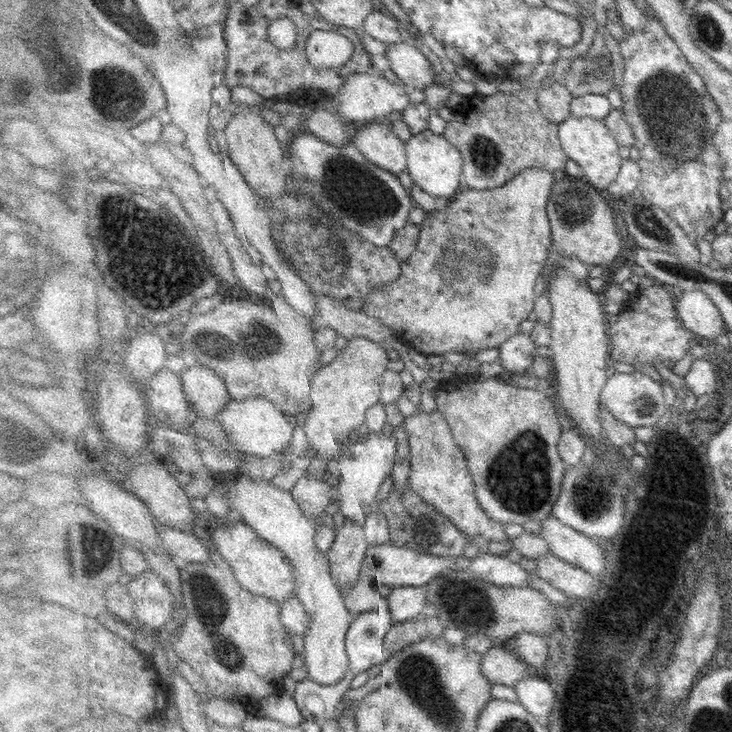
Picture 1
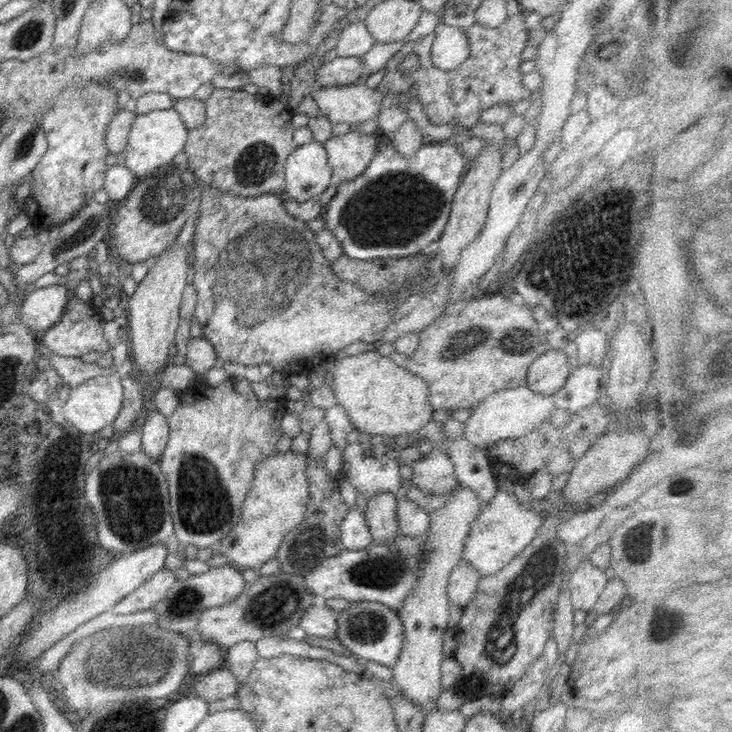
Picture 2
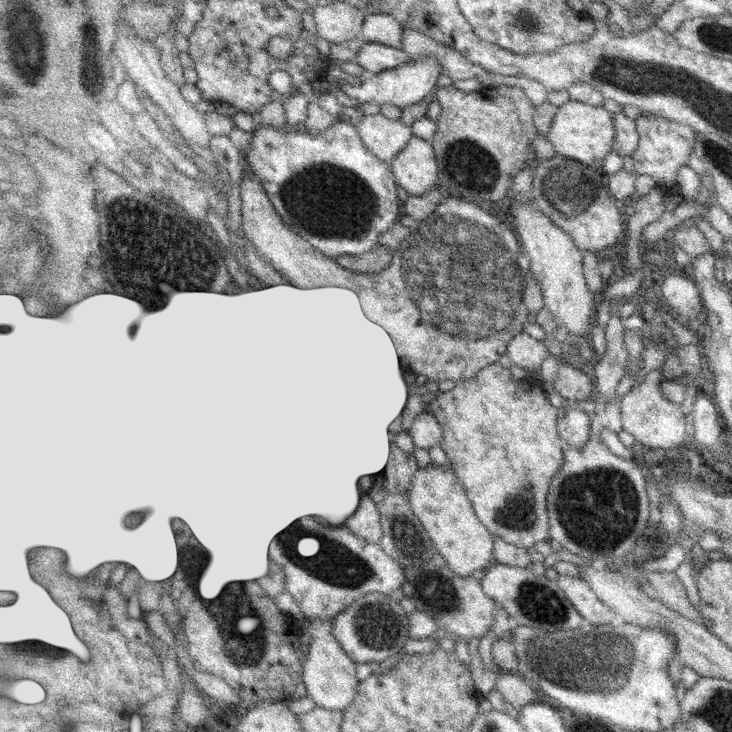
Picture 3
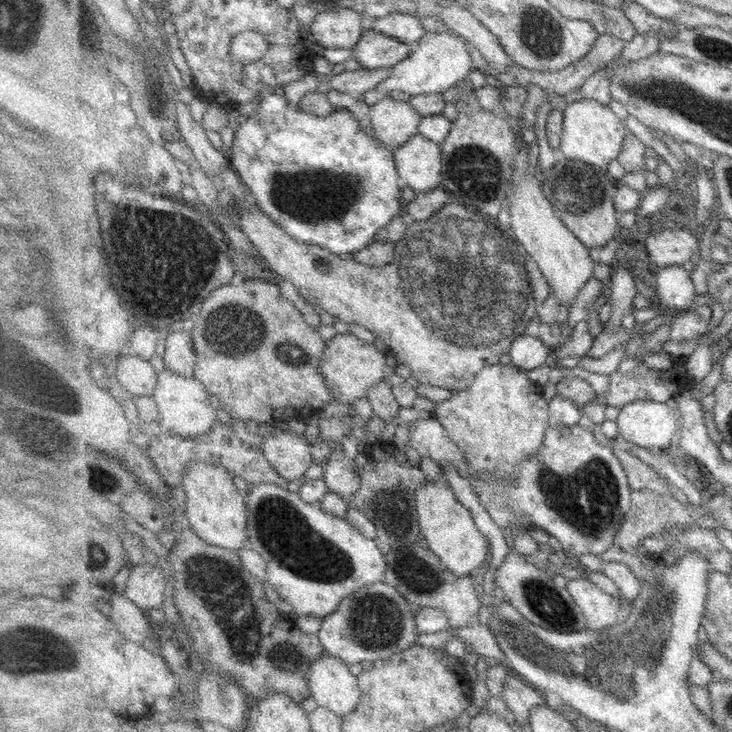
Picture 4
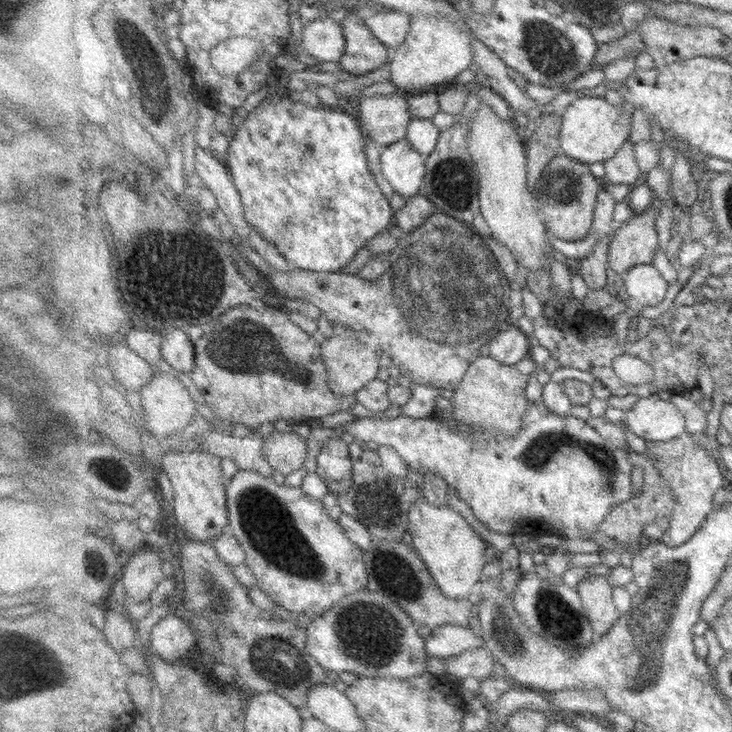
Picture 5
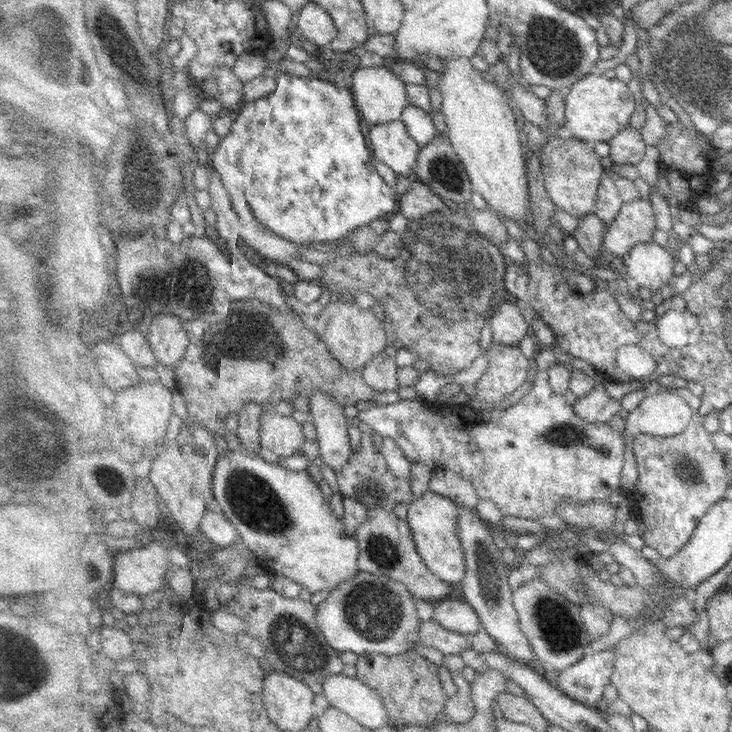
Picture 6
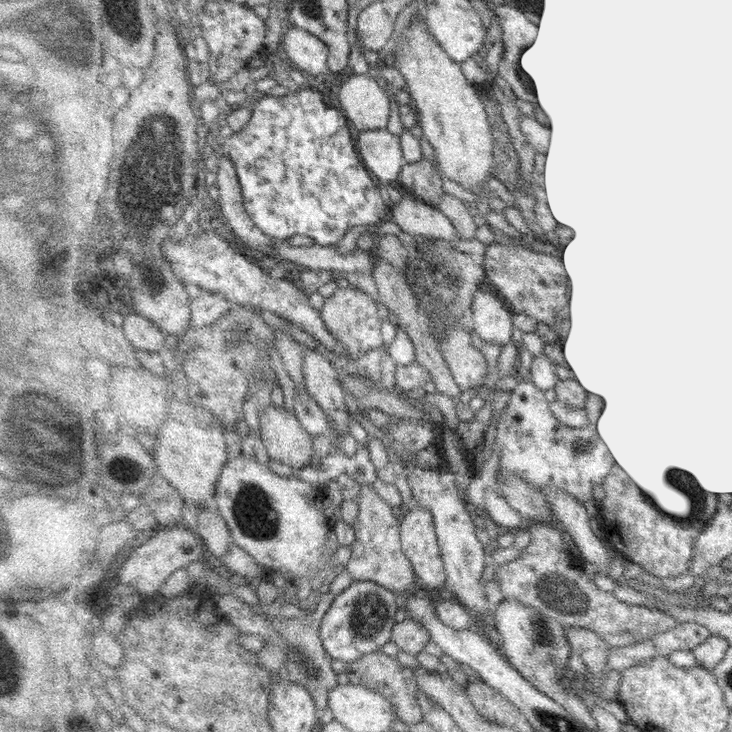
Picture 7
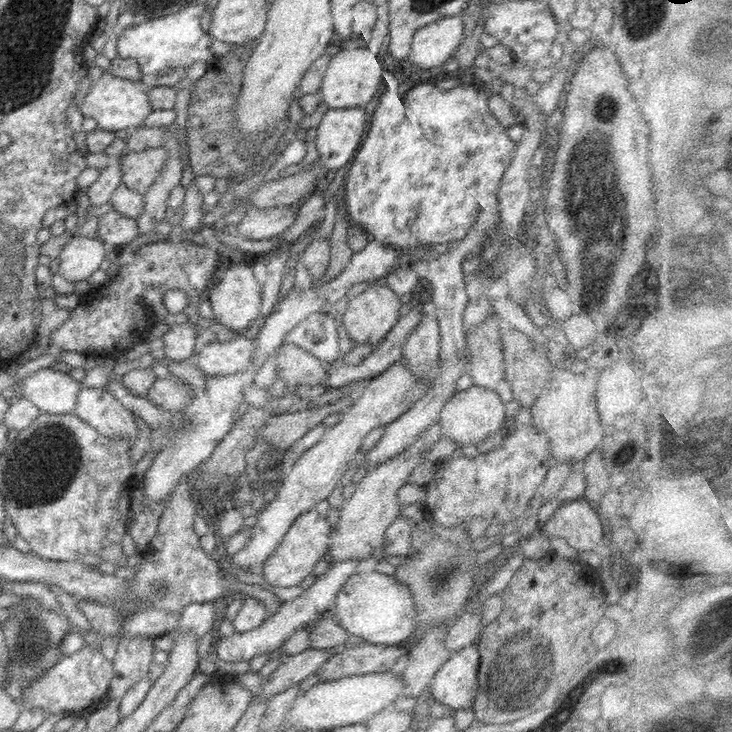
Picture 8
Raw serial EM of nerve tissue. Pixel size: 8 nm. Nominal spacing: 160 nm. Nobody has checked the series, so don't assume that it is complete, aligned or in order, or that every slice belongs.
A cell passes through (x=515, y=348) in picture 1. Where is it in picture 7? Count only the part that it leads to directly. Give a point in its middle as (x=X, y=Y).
(x=491, y=322)

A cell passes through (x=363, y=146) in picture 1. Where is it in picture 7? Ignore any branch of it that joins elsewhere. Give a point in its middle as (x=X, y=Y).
(x=369, y=108)

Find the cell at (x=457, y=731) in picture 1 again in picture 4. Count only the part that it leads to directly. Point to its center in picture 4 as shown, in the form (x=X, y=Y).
(x=402, y=697)

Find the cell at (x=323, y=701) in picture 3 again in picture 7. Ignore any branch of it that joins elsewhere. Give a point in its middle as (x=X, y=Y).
(x=363, y=711)

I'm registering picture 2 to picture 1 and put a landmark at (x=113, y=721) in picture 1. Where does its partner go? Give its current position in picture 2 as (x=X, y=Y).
(x=615, y=704)

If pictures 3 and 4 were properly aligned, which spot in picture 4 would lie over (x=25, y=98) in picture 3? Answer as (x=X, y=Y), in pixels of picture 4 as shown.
(x=22, y=89)

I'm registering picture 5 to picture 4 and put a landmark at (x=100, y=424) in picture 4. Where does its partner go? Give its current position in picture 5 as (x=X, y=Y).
(x=101, y=419)

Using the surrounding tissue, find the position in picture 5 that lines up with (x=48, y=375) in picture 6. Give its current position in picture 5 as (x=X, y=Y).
(x=57, y=367)

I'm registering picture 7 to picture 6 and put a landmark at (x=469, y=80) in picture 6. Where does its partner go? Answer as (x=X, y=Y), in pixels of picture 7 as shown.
(x=454, y=91)

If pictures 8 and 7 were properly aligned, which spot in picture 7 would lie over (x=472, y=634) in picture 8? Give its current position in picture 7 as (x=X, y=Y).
(x=276, y=658)

